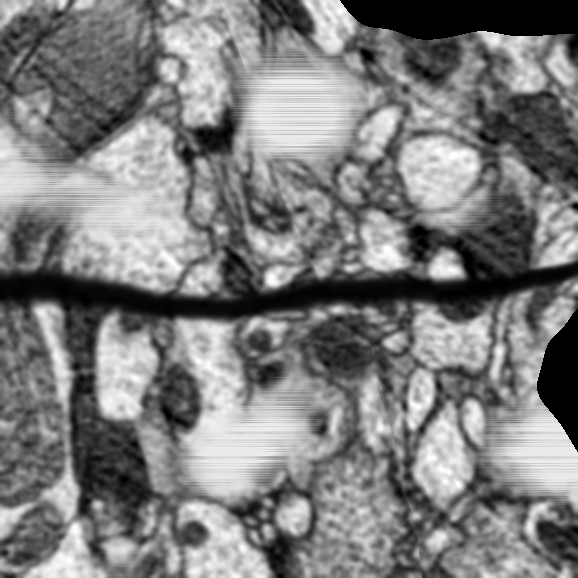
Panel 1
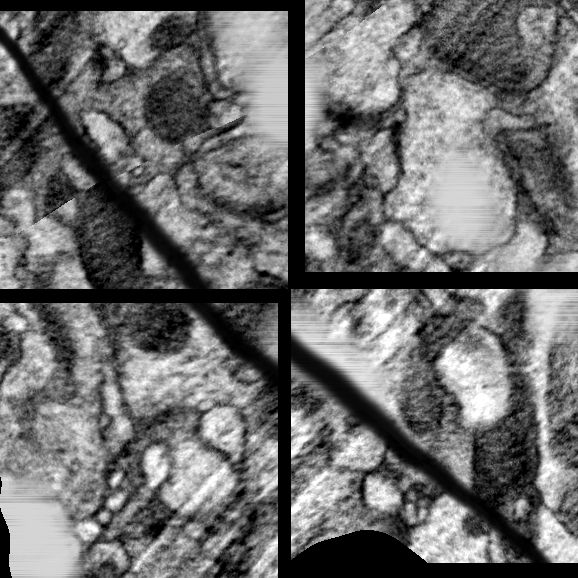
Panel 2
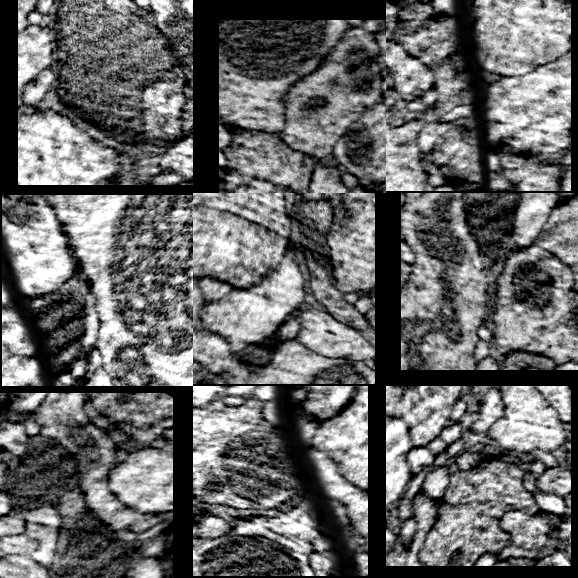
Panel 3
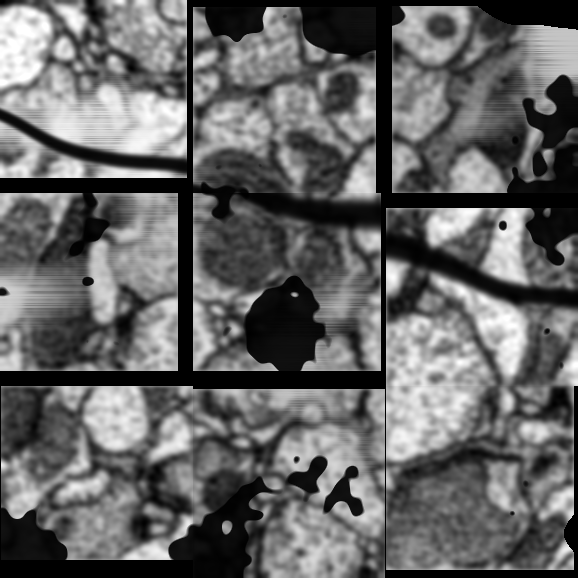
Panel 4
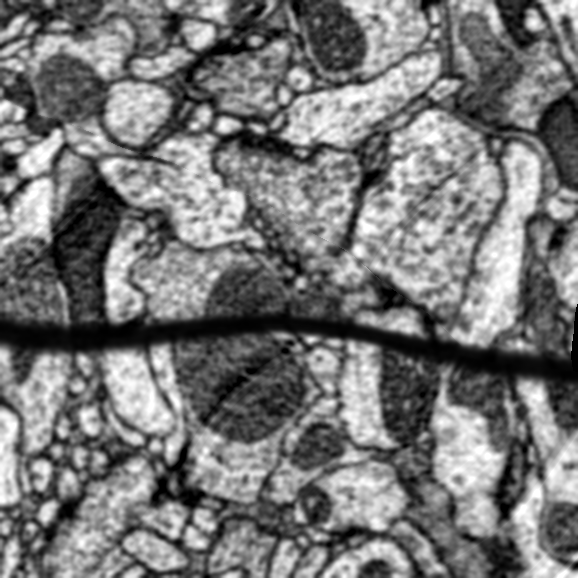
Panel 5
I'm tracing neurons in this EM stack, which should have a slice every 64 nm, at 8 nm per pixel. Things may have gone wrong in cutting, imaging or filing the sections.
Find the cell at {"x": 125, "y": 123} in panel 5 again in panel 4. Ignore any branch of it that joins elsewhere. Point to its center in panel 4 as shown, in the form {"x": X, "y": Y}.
{"x": 117, "y": 415}

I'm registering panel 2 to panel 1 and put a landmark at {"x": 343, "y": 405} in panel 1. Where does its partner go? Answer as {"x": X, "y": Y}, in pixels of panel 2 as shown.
{"x": 326, "y": 416}

